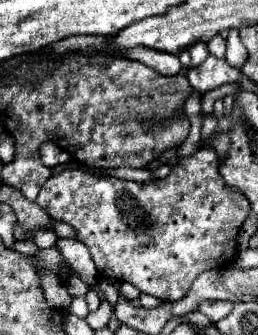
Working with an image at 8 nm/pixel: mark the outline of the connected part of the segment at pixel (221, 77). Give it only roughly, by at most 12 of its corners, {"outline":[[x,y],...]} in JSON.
{"outline":[[212,55],[188,77],[200,93],[240,81],[240,69]]}

